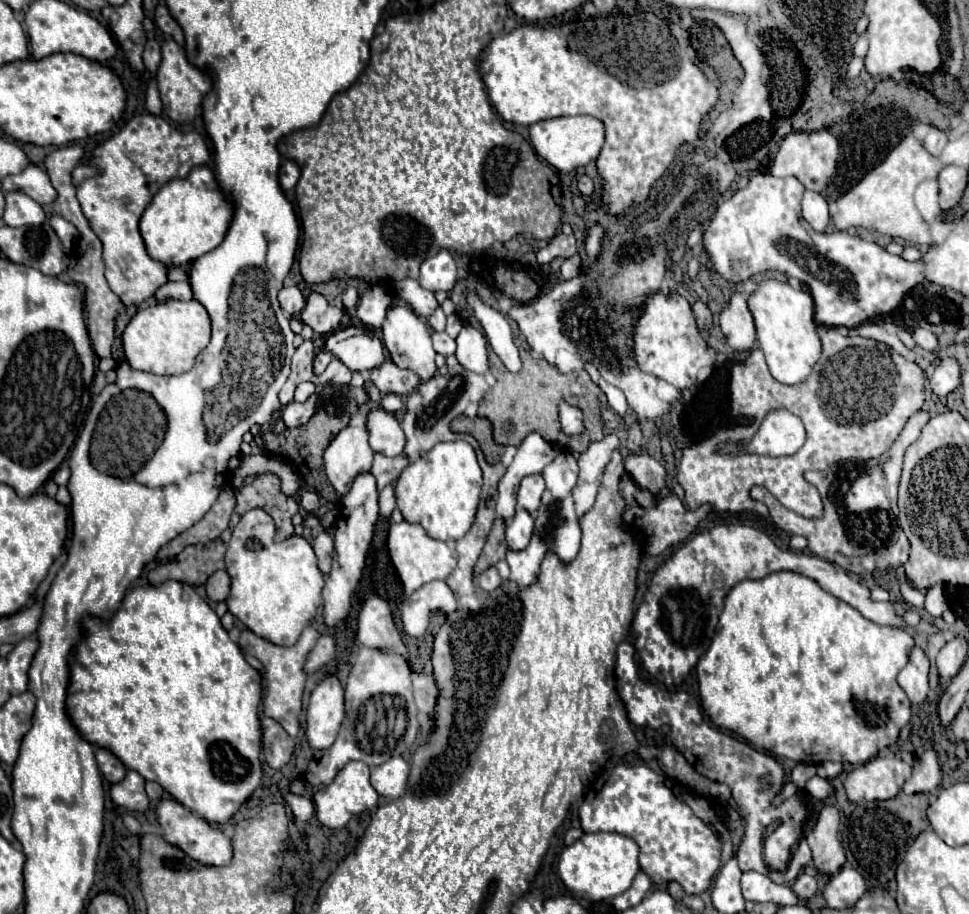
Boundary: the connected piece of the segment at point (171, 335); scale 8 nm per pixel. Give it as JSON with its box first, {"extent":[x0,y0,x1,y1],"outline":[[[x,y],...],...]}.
{"extent":[122,300,210,374],"outline":[[[168,300],[164,304],[144,306],[136,312],[136,316],[128,322],[122,344],[126,350],[126,360],[134,370],[150,372],[150,374],[184,374],[194,366],[196,356],[210,342],[210,316],[206,308],[196,302]]]}

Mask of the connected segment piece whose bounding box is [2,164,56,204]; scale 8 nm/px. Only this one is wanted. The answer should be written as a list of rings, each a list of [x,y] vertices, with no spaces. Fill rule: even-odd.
[[[32,164],[20,174],[6,176],[2,180],[2,188],[20,190],[20,192],[28,194],[32,200],[36,200],[38,204],[52,204],[56,200],[56,190],[52,188],[48,174]]]

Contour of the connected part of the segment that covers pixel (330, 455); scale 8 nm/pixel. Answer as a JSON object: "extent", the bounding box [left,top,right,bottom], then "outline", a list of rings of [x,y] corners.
{"extent":[324,426,374,494],"outline":[[[346,426],[326,448],[324,468],[334,490],[348,494],[358,474],[370,472],[374,450],[368,444],[368,432],[364,426]]]}

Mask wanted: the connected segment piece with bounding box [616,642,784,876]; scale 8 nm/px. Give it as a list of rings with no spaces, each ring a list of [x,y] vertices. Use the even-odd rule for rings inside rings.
[[[622,642],[618,646],[618,652],[626,652],[626,654],[620,654],[618,662],[616,662],[616,688],[628,710],[628,718],[632,720],[632,724],[648,726],[648,728],[660,728],[660,726],[668,724],[672,728],[674,748],[700,774],[704,774],[710,780],[724,782],[730,786],[732,798],[738,804],[738,808],[746,820],[746,834],[738,848],[740,870],[756,870],[756,872],[770,876],[772,870],[764,862],[764,836],[766,836],[768,828],[774,826],[774,814],[778,814],[778,808],[772,808],[770,800],[776,796],[776,792],[784,784],[782,766],[772,756],[762,754],[762,752],[754,750],[752,746],[708,726],[700,712],[700,704],[690,694],[674,692],[670,696],[670,692],[642,680],[638,674],[638,668],[634,664],[634,648],[630,642]],[[744,776],[748,776],[750,780],[744,780]]]

